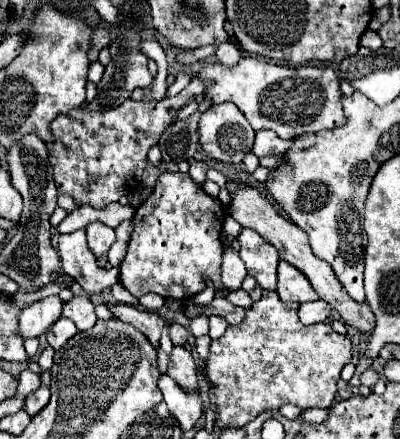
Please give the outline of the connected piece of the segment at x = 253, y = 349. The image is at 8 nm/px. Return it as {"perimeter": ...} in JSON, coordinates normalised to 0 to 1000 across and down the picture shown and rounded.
{"perimeter":[[[660,661],[645,688],[615,706],[605,738],[570,743],[565,761],[525,784],[525,811],[515,820],[515,856],[525,870],[570,870],[525,879],[525,920],[535,938],[600,938],[610,961],[630,957],[640,938],[665,938],[670,929],[695,934],[710,916],[730,916],[750,929],[825,929],[845,888],[850,843],[880,815],[880,784],[870,765],[850,765],[820,738],[760,743],[745,729],[745,692],[715,692],[695,679],[690,665]]]}

